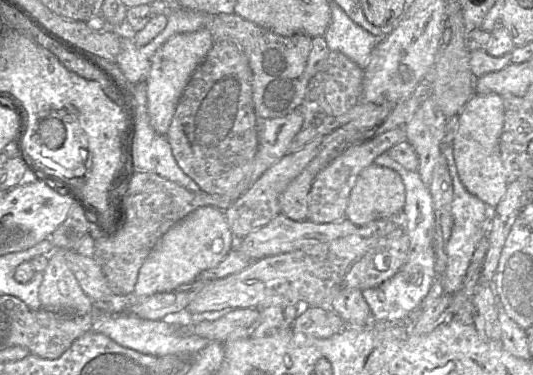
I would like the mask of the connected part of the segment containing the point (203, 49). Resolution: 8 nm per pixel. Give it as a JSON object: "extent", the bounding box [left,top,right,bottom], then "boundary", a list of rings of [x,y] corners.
{"extent":[147,28,214,136],"boundary":[[[205,28],[191,33],[180,33],[169,38],[152,58],[147,84],[147,108],[152,128],[166,136],[177,103],[196,67],[214,44],[211,33]]]}

